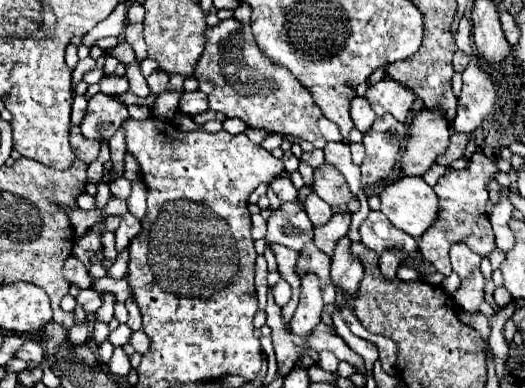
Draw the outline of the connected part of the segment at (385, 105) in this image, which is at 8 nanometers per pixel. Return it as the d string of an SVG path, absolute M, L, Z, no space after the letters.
M386 76L378 84L370 86L370 90L366 92L366 100L370 102L376 116L392 114L396 120L404 122L410 106L416 100L416 94L412 94L408 86Z

